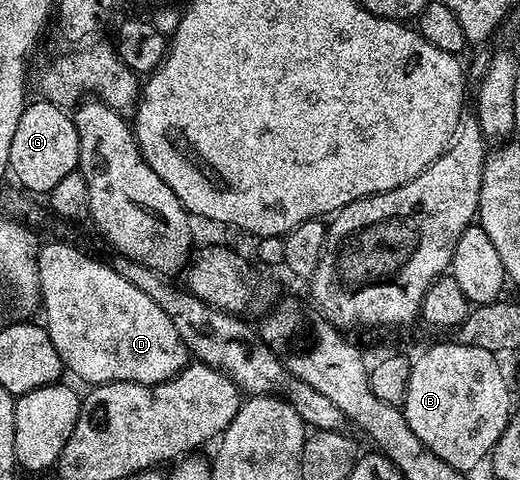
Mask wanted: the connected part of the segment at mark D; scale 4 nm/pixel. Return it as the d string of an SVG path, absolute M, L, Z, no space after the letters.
M44 242L38 256L38 280L40 281L40 301L44 319L42 325L47 330L58 356L69 371L73 370L87 384L102 382L137 382L143 386L153 386L159 382L169 382L189 365L190 355L178 328L142 292L134 288L130 280L118 276L118 272L107 261L95 262L88 254L83 254L76 246L68 242Z

